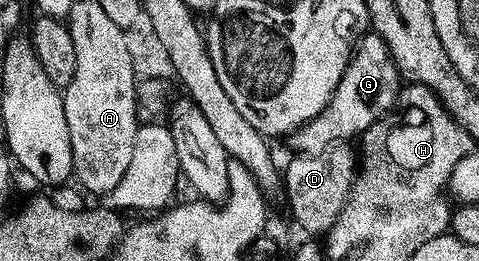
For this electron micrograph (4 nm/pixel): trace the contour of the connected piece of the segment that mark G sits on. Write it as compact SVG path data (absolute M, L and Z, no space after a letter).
M368 32L365 38L359 39L346 72L342 72L342 80L326 108L322 108L318 116L292 131L290 141L293 151L296 154L317 154L330 144L364 135L370 124L384 117L396 105L401 89L402 75L388 50L388 45L384 43L380 34Z

